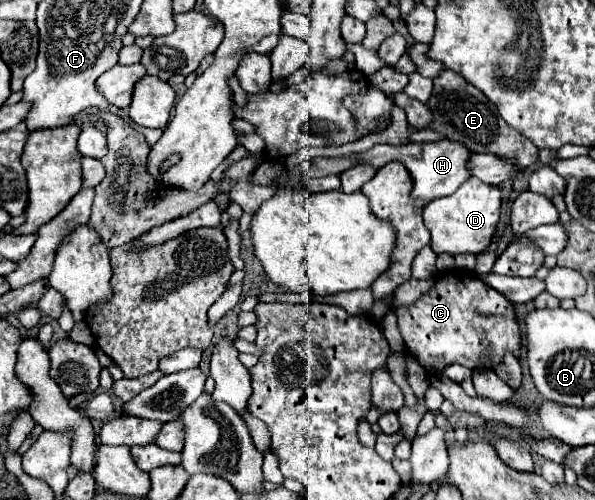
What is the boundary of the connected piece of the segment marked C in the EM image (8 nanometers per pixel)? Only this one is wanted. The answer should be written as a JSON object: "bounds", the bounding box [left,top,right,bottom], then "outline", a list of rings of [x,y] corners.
{"bounds":[396,275,522,373],"outline":[[[444,275],[414,305],[400,307],[396,315],[406,351],[426,371],[442,373],[454,363],[468,369],[492,369],[502,361],[506,351],[520,357],[522,335],[514,305],[502,293],[482,283],[478,275]]]}

